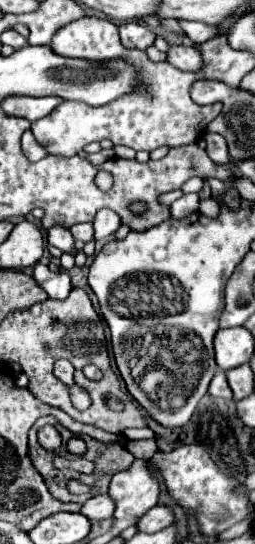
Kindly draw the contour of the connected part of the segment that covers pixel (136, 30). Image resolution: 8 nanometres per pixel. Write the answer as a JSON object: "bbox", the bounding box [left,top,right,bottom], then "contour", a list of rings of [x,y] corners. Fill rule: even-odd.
{"bbox":[120,23,156,51],"contour":[[[122,23],[120,25],[120,39],[126,49],[146,51],[154,43],[156,35],[142,23]]]}

